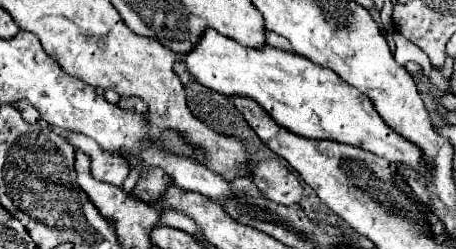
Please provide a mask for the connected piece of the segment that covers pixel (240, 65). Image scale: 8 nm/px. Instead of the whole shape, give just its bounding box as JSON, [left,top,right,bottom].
[181,28,423,170]

